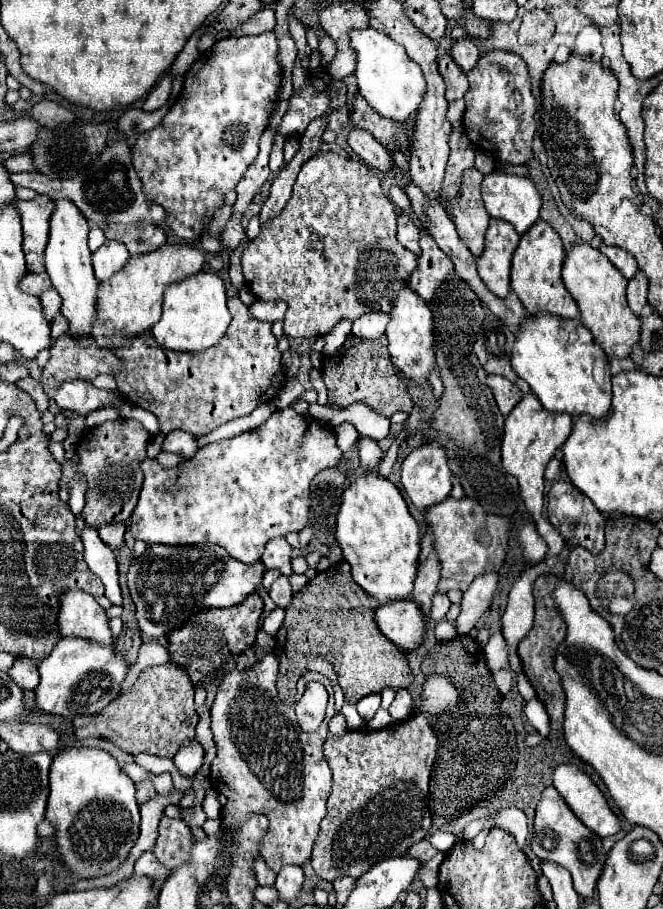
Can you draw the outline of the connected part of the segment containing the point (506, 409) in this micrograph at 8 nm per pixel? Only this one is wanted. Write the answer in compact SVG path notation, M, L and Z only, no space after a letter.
M495 374L487 376L487 386L491 388L491 392L495 396L495 402L497 402L503 416L507 416L523 396L523 392L503 376L495 376Z

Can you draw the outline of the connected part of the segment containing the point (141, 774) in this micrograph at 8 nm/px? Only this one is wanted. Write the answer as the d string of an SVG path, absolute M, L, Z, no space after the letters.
M131 762L131 764L123 764L123 770L131 776L131 780L137 784L139 780L151 780L153 778L153 774L151 772L147 772L145 768L141 768L139 764L135 764L135 762Z

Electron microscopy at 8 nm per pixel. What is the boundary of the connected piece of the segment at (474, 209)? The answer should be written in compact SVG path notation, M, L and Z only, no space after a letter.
M477 168L465 170L459 194L445 206L447 214L457 226L461 240L467 244L475 258L483 252L485 230L489 226L489 214L481 200L481 180L483 174Z

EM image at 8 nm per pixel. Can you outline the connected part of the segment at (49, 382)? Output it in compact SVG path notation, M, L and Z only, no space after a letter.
M63 334L61 338L55 340L55 346L51 346L51 358L45 364L43 372L41 372L41 384L57 388L67 380L93 380L99 374L117 374L121 370L121 360L111 354L111 350L103 350L95 344L93 338L73 338L69 334Z

